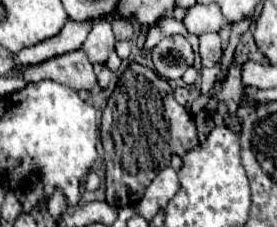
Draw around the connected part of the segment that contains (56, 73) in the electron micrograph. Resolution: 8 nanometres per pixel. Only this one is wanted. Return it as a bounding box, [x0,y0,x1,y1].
[23,49,97,91]

